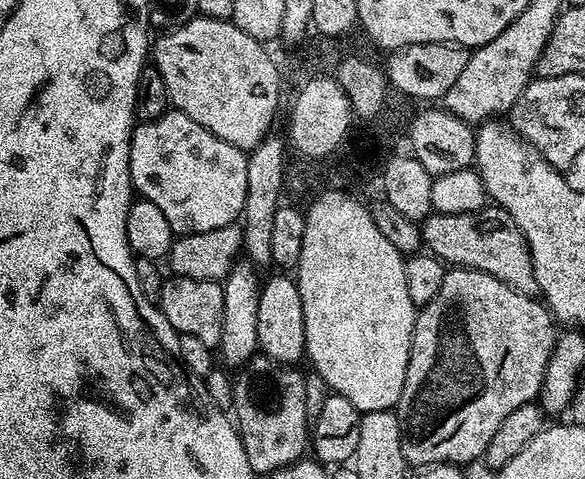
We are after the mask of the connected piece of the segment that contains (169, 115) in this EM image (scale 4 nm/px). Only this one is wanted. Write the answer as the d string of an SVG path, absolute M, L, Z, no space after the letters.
M175 110L162 113L157 120L137 123L132 129L130 178L133 189L166 214L166 222L170 222L170 230L176 236L218 230L218 226L234 224L241 219L246 202L247 162L245 149L222 142L222 138L206 130L206 126L198 126L194 118Z

